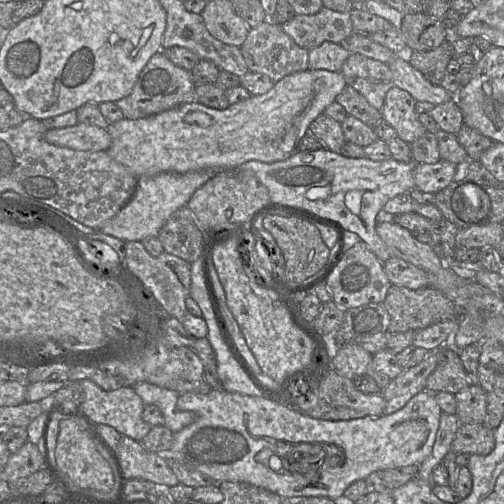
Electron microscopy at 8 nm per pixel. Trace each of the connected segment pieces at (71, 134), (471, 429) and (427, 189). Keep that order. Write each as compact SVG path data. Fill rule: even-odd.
M85 123L48 129L45 139L56 146L83 151L107 150L112 143L112 138L106 129Z
M460 424L451 443L451 451L457 454L488 455L495 448L494 430L484 424Z
M440 160L435 164L414 164L415 189L425 193L437 193L451 182L457 164Z

